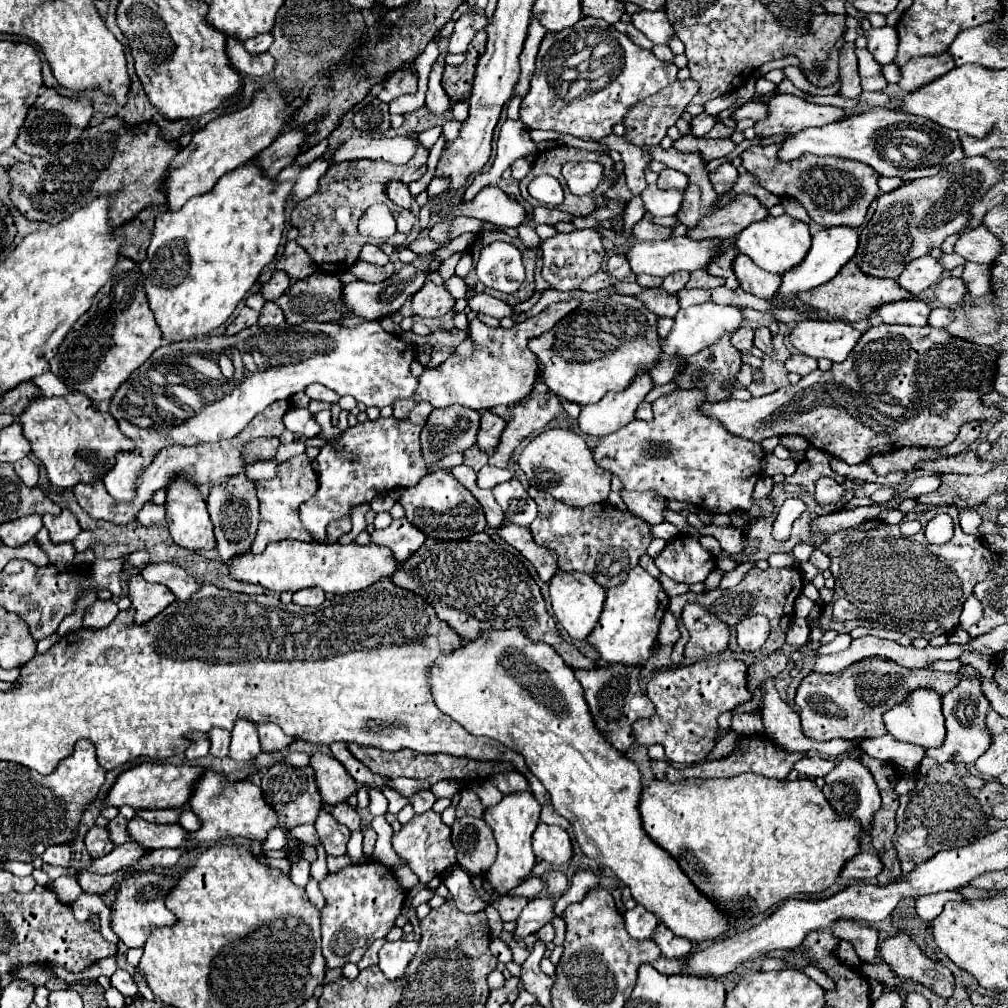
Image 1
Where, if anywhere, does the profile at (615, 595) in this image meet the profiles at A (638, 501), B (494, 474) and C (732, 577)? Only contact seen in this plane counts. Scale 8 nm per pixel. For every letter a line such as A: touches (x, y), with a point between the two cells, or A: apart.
A: apart
B: apart
C: apart

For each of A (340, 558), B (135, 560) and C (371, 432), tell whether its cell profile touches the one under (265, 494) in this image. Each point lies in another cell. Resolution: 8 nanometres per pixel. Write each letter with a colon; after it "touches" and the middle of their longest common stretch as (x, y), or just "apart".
A: touches (278, 541)
B: apart
C: touches (306, 501)

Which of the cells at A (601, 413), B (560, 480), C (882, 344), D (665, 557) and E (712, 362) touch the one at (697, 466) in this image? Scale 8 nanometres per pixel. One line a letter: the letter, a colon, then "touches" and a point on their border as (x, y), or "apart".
A: touches (618, 428)
B: touches (599, 465)
C: touches (723, 425)
D: apart
E: touches (692, 389)

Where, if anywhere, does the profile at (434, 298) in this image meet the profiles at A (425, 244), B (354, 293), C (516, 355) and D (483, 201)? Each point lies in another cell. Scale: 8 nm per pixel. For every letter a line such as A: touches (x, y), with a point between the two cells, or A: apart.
A: apart
B: touches (419, 289)
C: apart
D: apart

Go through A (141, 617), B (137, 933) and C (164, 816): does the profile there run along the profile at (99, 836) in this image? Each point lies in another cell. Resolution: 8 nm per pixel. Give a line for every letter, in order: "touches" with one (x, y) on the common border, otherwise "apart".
A: apart
B: apart
C: apart

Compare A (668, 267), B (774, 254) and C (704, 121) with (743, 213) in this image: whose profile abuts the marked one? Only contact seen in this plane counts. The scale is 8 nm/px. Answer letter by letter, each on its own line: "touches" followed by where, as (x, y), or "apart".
A: touches (702, 239)
B: touches (750, 225)
C: apart

